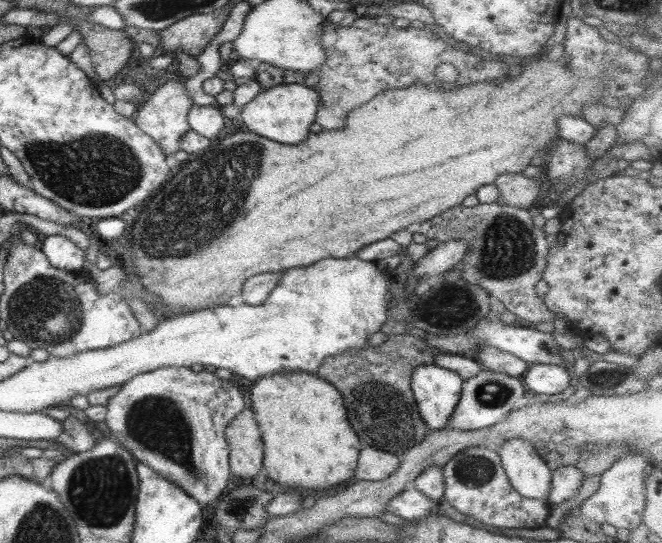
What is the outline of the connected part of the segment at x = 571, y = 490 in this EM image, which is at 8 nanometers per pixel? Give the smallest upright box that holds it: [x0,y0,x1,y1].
[548,466,584,509]

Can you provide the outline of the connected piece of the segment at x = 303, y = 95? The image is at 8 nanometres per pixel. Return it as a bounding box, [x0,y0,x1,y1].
[241,84,319,145]

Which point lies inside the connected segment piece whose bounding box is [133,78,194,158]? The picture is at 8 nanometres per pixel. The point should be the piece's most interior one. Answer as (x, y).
(163, 117)

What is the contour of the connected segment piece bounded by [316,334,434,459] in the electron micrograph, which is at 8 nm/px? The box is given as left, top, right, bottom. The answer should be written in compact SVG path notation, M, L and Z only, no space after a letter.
M404 334L398 338L386 338L380 345L348 349L326 357L316 375L342 394L348 410L348 422L354 426L363 446L392 453L402 459L405 452L422 442L430 431L414 399L411 376L415 366L433 362L432 348L424 340Z

